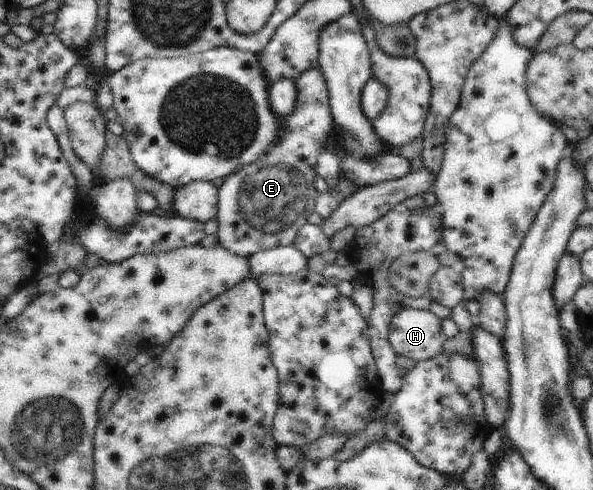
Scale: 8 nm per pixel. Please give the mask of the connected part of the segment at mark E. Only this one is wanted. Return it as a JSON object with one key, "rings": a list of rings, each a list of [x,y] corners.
{"rings":[[[321,68],[308,69],[295,81],[297,87],[297,103],[291,115],[285,117],[286,125],[280,129],[275,145],[251,165],[245,165],[237,172],[233,172],[224,179],[218,193],[218,211],[215,219],[219,223],[217,239],[219,246],[233,255],[250,257],[258,251],[288,246],[295,241],[296,233],[303,229],[304,217],[307,217],[307,199],[315,188],[315,166],[319,155],[325,151],[325,141],[333,133],[333,116],[329,107],[329,93],[327,83],[321,73]]]}

